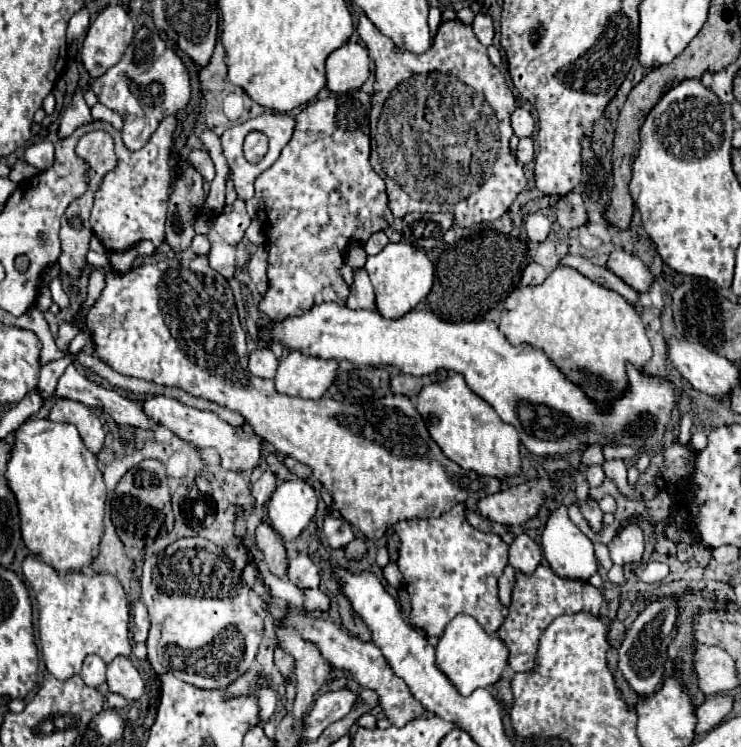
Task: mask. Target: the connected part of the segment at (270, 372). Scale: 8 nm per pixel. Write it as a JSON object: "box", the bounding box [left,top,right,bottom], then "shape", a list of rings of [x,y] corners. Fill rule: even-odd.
{"box":[248,347,278,379],"shape":[[[256,347],[250,353],[250,361],[248,361],[250,371],[256,377],[264,377],[264,379],[274,379],[276,369],[278,369],[278,359],[276,355],[268,349],[268,347]]]}

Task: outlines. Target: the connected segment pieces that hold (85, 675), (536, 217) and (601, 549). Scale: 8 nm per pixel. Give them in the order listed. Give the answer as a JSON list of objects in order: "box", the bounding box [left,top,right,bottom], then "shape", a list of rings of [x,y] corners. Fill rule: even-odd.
[{"box":[80,655,106,687],"shape":[[[88,655],[84,659],[80,677],[84,679],[86,685],[90,687],[100,687],[106,681],[106,663],[98,655]]]},{"box":[524,213,552,241],"shape":[[[532,213],[526,217],[524,221],[524,227],[526,227],[526,233],[528,233],[528,239],[530,241],[544,241],[552,229],[552,223],[546,215],[540,215],[540,213]]]},{"box":[596,543,612,569],"shape":[[[596,543],[596,559],[600,561],[600,565],[604,569],[610,569],[612,567],[612,559],[610,559],[610,553],[608,553],[608,547],[604,543]]]}]

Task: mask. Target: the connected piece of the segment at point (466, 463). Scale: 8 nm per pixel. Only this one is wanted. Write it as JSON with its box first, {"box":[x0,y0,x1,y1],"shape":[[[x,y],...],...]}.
{"box":[416,375,522,479],"shape":[[[450,375],[444,381],[424,387],[418,393],[416,409],[420,411],[432,439],[440,445],[444,455],[462,469],[472,469],[478,475],[498,479],[520,475],[522,461],[516,427],[504,423],[484,399],[470,391],[462,375]]]}

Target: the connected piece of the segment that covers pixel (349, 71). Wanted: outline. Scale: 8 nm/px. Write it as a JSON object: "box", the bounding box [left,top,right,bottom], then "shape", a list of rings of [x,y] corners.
{"box":[326,43,370,93],"shape":[[[344,43],[326,61],[326,87],[334,93],[348,93],[360,89],[370,75],[368,49],[360,43]]]}

